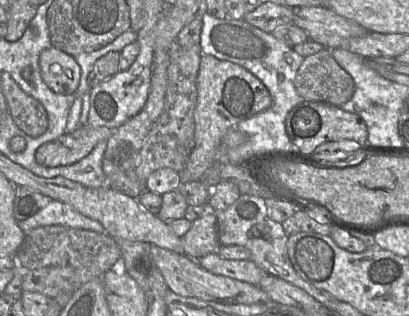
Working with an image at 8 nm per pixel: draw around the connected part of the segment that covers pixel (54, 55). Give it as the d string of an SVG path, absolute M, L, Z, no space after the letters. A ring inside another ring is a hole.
M50 47L41 52L39 58L41 77L55 93L74 94L79 86L81 68L74 57Z

